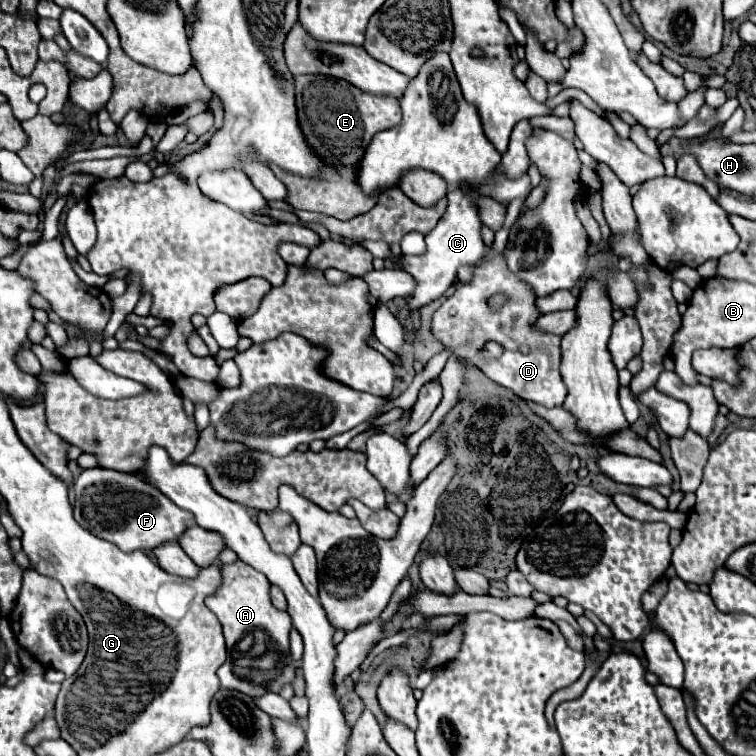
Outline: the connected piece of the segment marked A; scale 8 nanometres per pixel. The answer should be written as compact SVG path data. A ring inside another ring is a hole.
M237 561L223 565L221 587L205 599L205 605L223 625L227 641L227 661L217 671L223 689L235 689L249 697L259 697L267 691L279 693L283 685L289 685L295 679L295 667L289 651L289 631L293 623L287 611L273 607L269 587L271 583L267 583L263 573L247 567L243 561Z

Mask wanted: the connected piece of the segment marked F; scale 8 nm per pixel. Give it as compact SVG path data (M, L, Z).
M101 467L85 469L73 485L75 519L93 535L117 545L121 551L147 551L167 541L177 541L179 535L193 523L191 513L181 513L171 499L157 487L133 473L121 473Z

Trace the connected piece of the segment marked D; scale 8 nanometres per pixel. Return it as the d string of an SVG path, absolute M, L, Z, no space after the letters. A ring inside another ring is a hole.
M499 253L489 263L475 263L473 279L469 283L459 283L457 291L433 315L431 327L443 345L451 347L453 353L467 359L467 363L479 367L495 383L505 385L531 403L559 407L567 397L567 389L559 373L561 337L543 331L531 331L529 327L537 317L539 313L535 309L535 295L531 295L531 287L521 279L515 279L515 275L507 269L507 261ZM493 293L505 293L509 297L499 311L491 311L487 307L487 297ZM487 341L497 341L505 347L499 359L483 361L477 355Z

